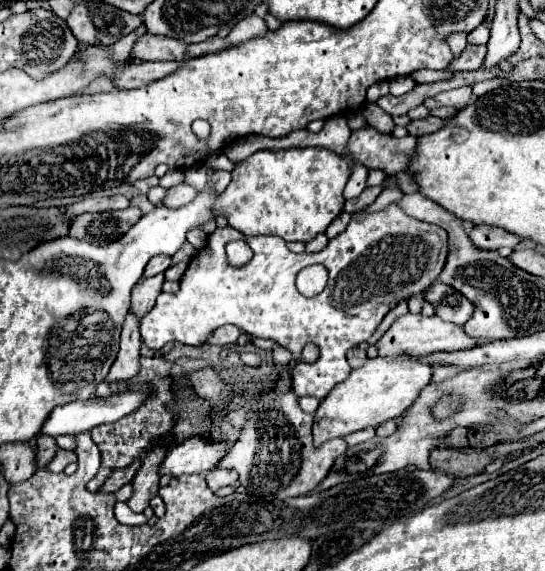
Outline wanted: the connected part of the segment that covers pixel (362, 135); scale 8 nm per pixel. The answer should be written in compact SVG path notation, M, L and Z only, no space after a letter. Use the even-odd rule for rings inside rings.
M364 127L352 131L346 153L350 155L352 161L362 163L368 171L380 169L386 175L394 175L398 171L406 171L414 147L416 147L416 137L412 135L398 139L392 133L388 135L380 133L374 127Z

